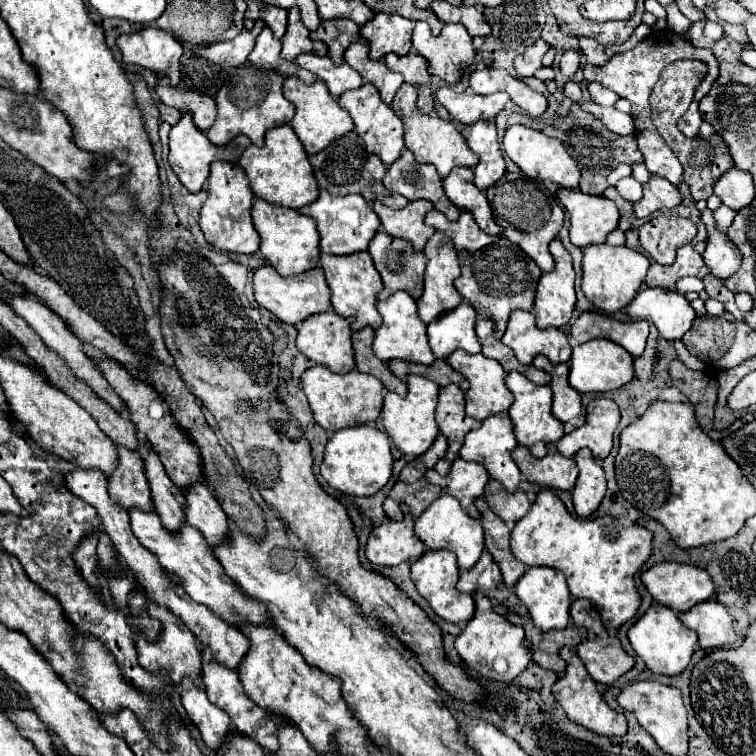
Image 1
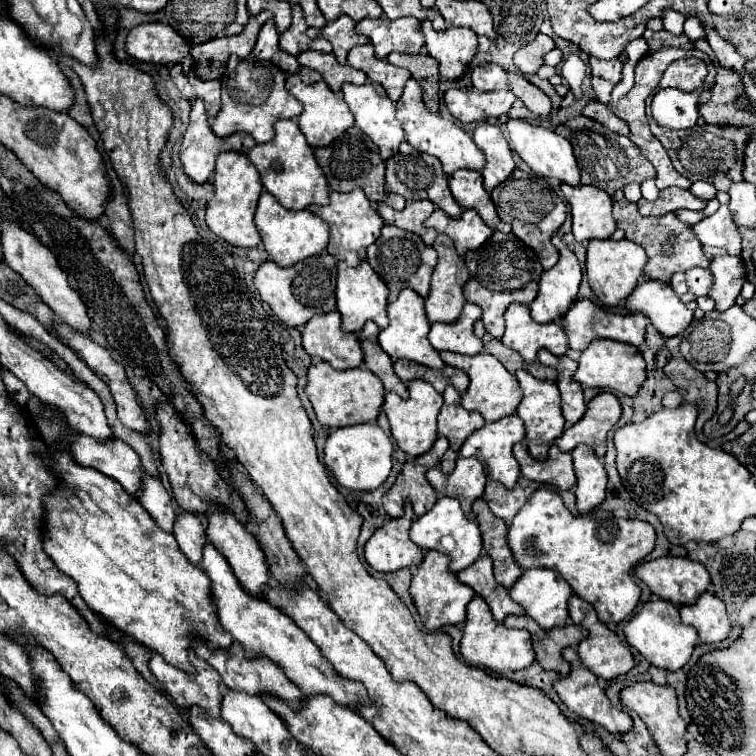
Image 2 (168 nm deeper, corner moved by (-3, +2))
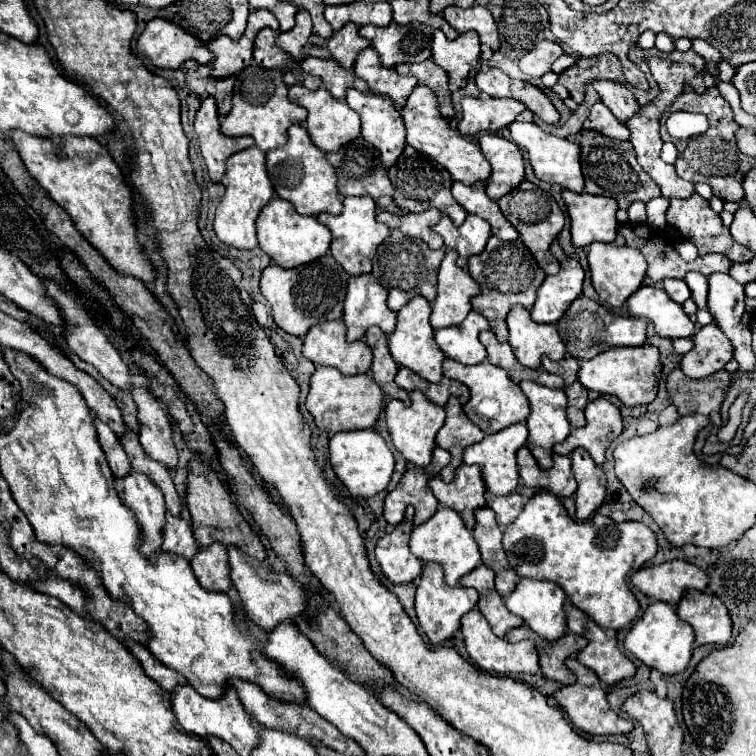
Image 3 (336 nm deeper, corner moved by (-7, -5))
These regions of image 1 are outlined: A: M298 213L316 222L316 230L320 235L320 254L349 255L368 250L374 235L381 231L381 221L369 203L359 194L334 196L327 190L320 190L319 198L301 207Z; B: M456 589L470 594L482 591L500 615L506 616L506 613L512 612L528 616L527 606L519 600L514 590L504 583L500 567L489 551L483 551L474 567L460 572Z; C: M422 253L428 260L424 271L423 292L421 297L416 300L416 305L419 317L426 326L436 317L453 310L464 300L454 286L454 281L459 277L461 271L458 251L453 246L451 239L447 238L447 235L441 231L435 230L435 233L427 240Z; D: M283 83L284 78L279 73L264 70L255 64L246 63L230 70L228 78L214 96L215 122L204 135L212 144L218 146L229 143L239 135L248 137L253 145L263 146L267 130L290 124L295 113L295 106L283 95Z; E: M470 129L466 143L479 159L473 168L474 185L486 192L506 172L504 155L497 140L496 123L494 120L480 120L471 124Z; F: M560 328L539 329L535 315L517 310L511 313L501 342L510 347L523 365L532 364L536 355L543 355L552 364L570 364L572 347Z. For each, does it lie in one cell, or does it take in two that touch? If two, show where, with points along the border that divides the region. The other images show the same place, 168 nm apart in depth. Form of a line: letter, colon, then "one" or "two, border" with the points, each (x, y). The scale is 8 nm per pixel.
A: one
B: one
C: one
D: one
E: one
F: one

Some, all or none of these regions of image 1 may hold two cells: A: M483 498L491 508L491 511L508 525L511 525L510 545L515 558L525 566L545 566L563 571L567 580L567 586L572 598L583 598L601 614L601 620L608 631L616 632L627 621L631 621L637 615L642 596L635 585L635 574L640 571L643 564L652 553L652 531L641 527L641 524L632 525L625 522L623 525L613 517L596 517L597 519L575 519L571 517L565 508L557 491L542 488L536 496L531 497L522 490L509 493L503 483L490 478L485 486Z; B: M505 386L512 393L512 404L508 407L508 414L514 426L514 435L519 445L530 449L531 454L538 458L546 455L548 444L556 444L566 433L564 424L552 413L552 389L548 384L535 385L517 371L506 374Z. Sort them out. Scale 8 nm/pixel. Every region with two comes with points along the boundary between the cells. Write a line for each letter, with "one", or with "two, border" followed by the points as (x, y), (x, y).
A: two, border (533, 499), (526, 513), (511, 525)
B: one

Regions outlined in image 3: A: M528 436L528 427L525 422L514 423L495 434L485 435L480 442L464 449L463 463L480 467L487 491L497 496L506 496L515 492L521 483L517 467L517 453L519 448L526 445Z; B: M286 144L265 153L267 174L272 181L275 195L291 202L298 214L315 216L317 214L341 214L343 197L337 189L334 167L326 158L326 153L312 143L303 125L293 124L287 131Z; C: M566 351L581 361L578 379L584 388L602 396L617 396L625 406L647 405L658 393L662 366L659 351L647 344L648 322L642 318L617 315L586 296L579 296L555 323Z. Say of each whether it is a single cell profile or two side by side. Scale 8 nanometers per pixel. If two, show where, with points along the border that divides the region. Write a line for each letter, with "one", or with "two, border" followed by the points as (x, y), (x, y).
A: one
B: one
C: two, border (646, 342), (644, 345), (637, 346), (609, 347), (581, 361)

